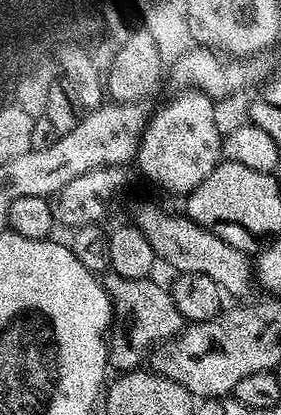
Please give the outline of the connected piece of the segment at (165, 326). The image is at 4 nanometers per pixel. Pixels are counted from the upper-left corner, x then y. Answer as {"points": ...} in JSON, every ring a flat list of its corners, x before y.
{"points":[[113,272,101,279,103,288,114,303,112,329,108,334,108,366,111,371,139,369,155,348,178,337,184,329,182,313,176,308,169,289,154,281,153,277,128,280]]}

